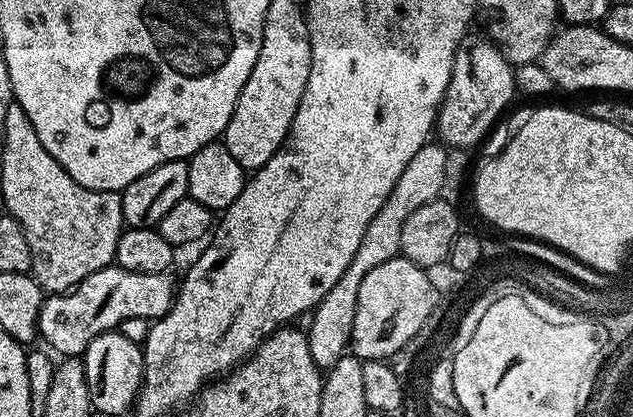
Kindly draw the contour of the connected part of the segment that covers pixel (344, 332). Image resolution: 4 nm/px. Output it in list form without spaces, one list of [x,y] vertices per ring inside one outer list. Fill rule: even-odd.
[[[430,140],[425,143],[415,156],[411,156],[407,168],[403,168],[403,176],[395,180],[395,188],[391,188],[391,196],[383,200],[383,208],[375,212],[375,220],[367,224],[367,232],[363,232],[363,240],[359,240],[359,249],[355,256],[351,256],[351,264],[347,264],[347,272],[339,276],[335,288],[323,296],[318,306],[314,306],[311,317],[308,319],[307,333],[309,335],[309,347],[315,364],[327,372],[340,358],[346,357],[351,346],[353,336],[353,325],[355,324],[355,304],[359,300],[359,287],[363,285],[367,272],[379,268],[387,260],[398,257],[401,254],[403,244],[403,224],[423,204],[431,204],[442,197],[441,189],[445,186],[445,177],[449,174],[450,151],[444,145]],[[437,145],[437,146],[436,146]],[[313,318],[313,319],[312,319]]]

